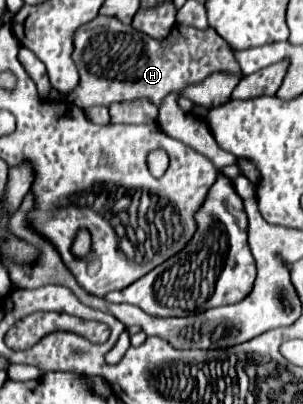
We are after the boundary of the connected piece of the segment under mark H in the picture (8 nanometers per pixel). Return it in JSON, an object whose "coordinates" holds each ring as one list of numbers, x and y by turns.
{"coordinates":[[97,16,93,22,77,30,73,60,77,62,81,82,77,90,69,94,69,102,81,108,111,106,115,102,133,102,143,98,161,106,167,94,181,92,191,84,201,84,215,72,241,74,233,50,213,28,199,30,175,24,169,38,155,40,113,16]]}

